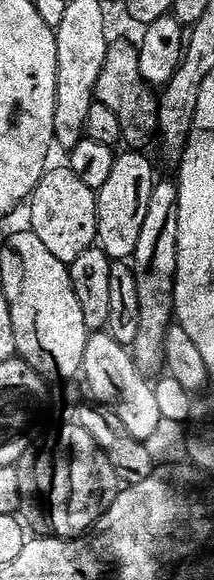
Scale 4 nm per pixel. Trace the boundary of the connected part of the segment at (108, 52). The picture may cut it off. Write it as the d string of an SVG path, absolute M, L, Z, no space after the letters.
M110 39L105 45L103 70L97 79L96 103L108 106L115 113L121 131L121 144L129 150L145 150L157 136L158 93L139 74L136 43L129 40Z

